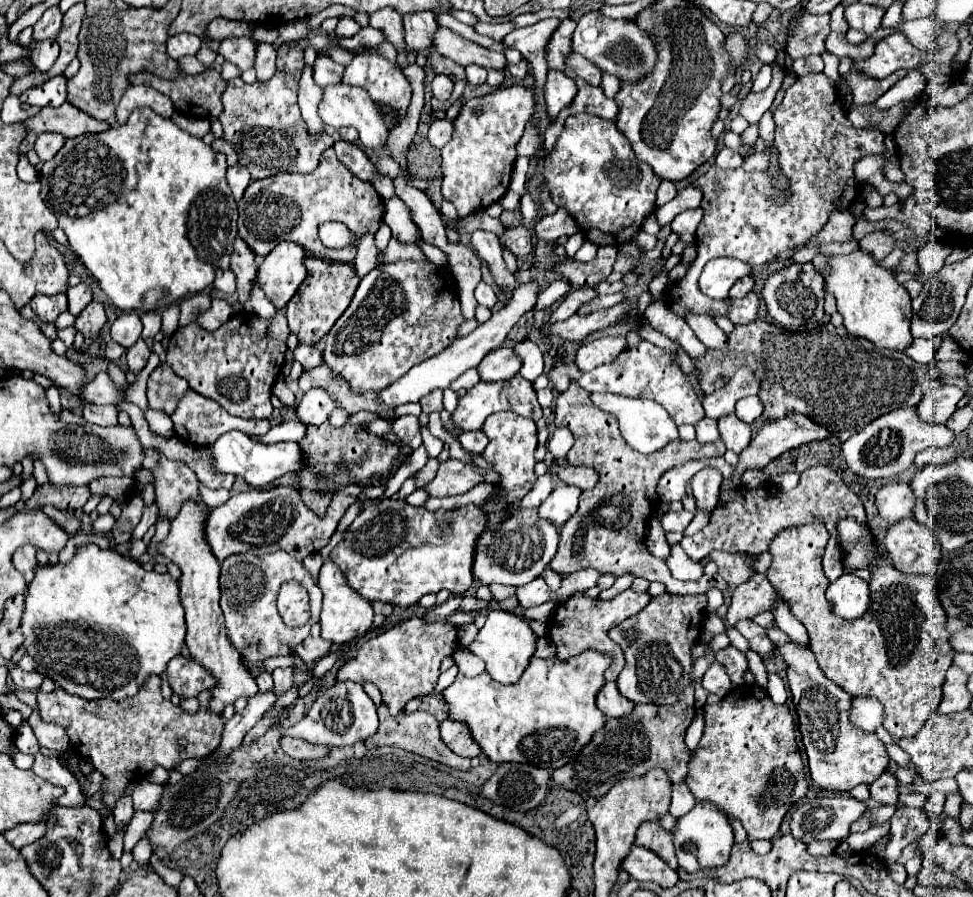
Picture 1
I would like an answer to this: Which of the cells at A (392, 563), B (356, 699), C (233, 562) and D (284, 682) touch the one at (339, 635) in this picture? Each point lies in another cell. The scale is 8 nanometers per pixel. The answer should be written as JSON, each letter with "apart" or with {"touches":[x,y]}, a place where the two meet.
{"A":{"touches":[347,581]},"B":"apart","C":{"touches":[321,601]},"D":"apart"}

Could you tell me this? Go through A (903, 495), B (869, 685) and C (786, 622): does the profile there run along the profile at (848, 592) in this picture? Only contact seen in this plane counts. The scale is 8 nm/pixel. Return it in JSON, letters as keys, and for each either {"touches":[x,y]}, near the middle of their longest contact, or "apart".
{"A":"apart","B":{"touches":[842,616]},"C":"apart"}

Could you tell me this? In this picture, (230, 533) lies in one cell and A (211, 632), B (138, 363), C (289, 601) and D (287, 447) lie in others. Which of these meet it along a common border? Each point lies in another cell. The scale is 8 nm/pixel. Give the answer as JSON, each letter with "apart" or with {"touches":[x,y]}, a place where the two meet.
{"A":{"touches":[207,539]},"B":"apart","C":"apart","D":{"touches":[259,488]}}

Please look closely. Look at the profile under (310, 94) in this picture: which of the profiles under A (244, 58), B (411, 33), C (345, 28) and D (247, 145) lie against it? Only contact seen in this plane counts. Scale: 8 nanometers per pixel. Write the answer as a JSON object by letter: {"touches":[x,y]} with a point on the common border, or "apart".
{"A":"apart","B":"apart","C":"apart","D":{"touches":[299,107]}}

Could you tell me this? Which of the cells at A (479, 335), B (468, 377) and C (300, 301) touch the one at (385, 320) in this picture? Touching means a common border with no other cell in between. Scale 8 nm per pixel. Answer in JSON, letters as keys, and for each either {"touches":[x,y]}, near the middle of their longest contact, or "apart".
{"A":{"touches":[417,364]},"B":"apart","C":{"touches":[346,308]}}

